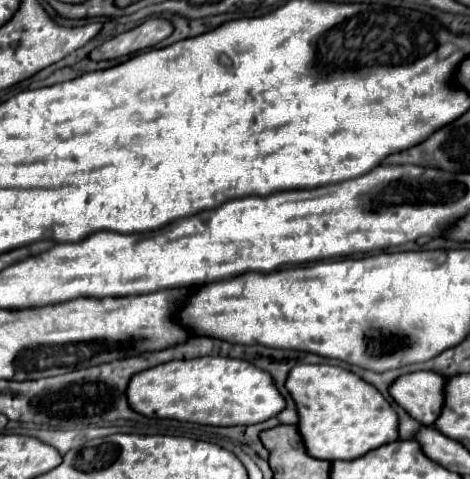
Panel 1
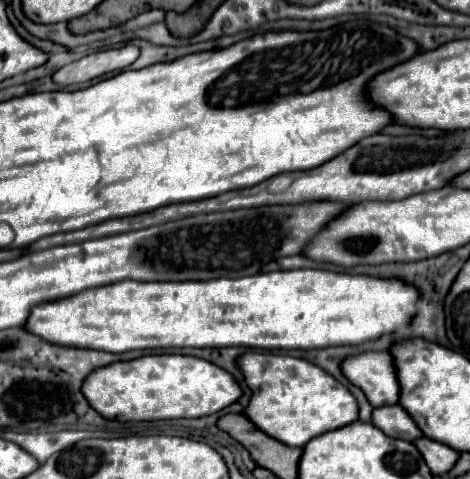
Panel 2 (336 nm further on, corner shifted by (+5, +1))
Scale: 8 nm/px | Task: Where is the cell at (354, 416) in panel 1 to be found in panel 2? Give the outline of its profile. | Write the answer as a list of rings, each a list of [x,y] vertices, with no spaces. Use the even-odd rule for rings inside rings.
[[[248,351],[238,359],[238,365],[246,377],[248,387],[252,389],[252,399],[244,413],[248,419],[252,419],[252,423],[256,423],[260,431],[276,437],[284,445],[304,447],[318,435],[358,421],[356,397],[346,385],[310,361],[290,355]]]

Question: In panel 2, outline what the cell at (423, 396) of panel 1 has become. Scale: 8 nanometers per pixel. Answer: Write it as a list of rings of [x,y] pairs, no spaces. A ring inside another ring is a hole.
[[[368,351],[348,357],[342,363],[344,375],[364,391],[372,407],[396,405],[400,399],[400,383],[394,357],[390,353]]]

